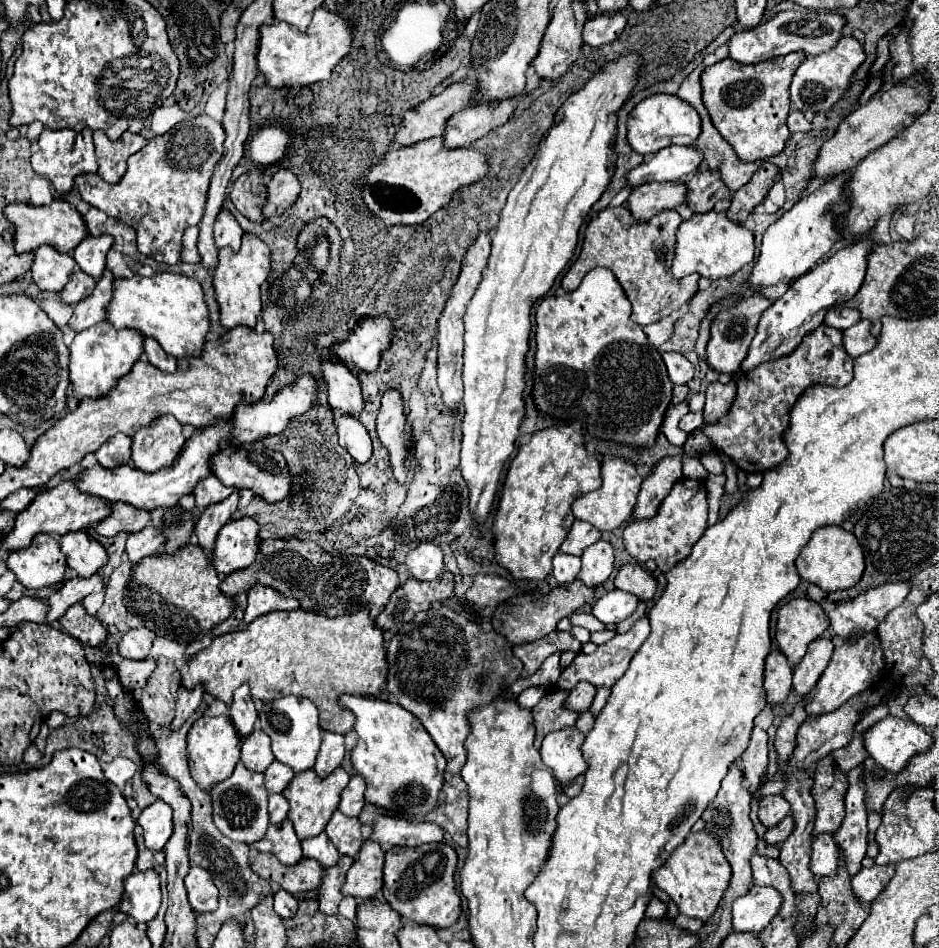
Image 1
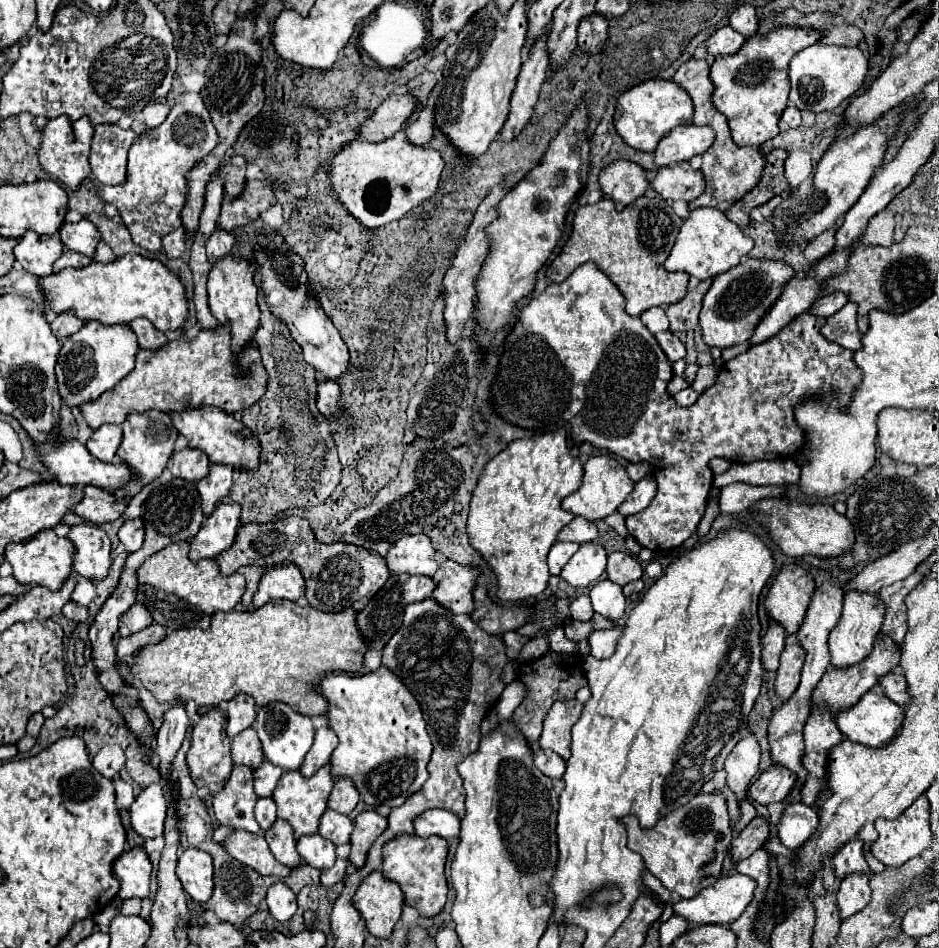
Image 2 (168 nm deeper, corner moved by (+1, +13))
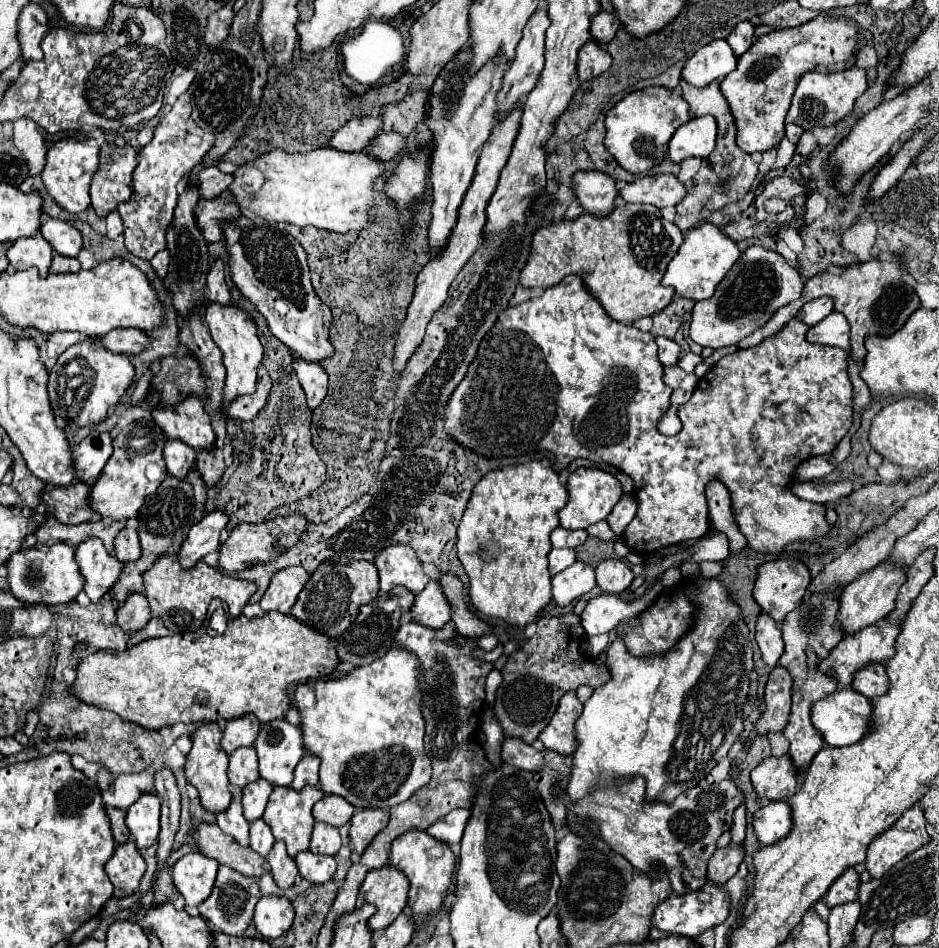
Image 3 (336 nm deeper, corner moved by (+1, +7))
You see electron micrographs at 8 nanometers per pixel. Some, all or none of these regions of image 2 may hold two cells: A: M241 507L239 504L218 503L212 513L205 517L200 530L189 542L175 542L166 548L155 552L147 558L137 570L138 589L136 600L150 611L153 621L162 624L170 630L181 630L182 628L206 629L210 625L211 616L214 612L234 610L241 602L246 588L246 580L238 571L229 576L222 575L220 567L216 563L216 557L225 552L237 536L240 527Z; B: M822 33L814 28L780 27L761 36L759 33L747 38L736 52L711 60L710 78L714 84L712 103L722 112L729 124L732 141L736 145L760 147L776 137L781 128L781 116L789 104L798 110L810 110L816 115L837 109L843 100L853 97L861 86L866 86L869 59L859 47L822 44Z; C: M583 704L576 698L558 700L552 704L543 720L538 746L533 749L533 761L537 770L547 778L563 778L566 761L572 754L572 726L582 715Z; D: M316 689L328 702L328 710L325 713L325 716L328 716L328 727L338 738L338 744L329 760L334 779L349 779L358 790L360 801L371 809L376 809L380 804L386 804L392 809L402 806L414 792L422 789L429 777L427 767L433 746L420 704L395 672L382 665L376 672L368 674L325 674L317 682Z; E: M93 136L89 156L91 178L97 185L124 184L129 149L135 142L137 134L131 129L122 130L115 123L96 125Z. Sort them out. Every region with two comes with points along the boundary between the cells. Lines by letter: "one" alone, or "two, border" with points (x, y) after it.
A: two, border (189, 542), (187, 555), (191, 560), (197, 561), (206, 557), (215, 559)
B: two, border (820, 42), (798, 51), (789, 61), (790, 103)
C: two, border (537, 746), (555, 751), (565, 761)
D: one
E: one

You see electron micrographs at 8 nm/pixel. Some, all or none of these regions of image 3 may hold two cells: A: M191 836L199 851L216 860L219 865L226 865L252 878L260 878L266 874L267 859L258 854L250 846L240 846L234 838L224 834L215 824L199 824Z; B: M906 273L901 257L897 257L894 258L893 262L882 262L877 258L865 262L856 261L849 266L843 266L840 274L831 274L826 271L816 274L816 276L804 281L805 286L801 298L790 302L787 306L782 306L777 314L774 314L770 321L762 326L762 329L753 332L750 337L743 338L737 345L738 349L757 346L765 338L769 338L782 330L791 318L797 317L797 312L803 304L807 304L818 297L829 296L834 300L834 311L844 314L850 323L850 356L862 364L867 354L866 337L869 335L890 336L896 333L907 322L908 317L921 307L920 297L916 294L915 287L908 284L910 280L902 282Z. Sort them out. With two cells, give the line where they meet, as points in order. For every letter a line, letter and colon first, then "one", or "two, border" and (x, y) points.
A: one
B: one

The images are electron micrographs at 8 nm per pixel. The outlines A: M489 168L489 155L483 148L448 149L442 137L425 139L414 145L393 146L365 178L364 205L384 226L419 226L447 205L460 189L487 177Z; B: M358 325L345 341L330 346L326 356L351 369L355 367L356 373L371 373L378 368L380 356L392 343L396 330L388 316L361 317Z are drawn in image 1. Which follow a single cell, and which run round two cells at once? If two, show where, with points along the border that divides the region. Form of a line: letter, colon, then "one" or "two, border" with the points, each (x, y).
A: one
B: one

